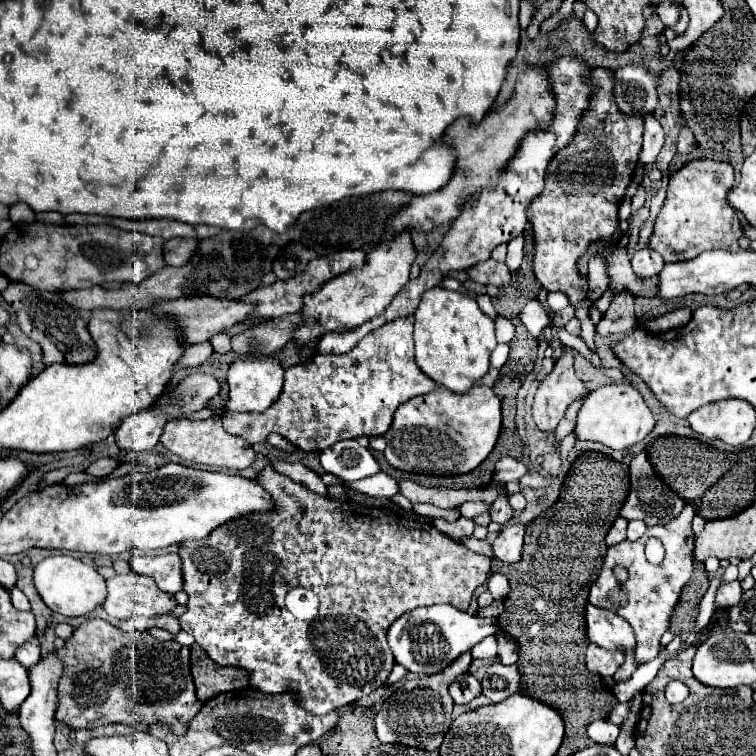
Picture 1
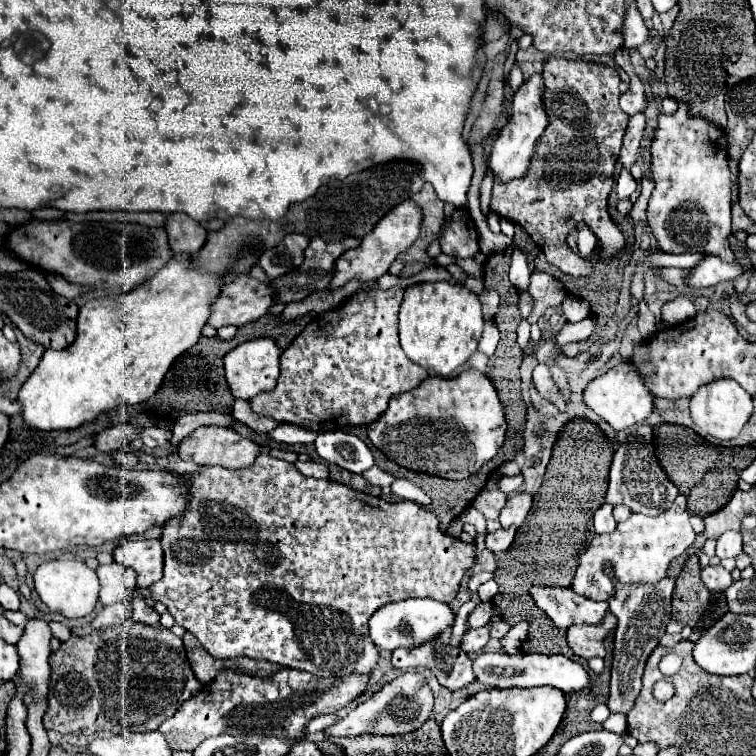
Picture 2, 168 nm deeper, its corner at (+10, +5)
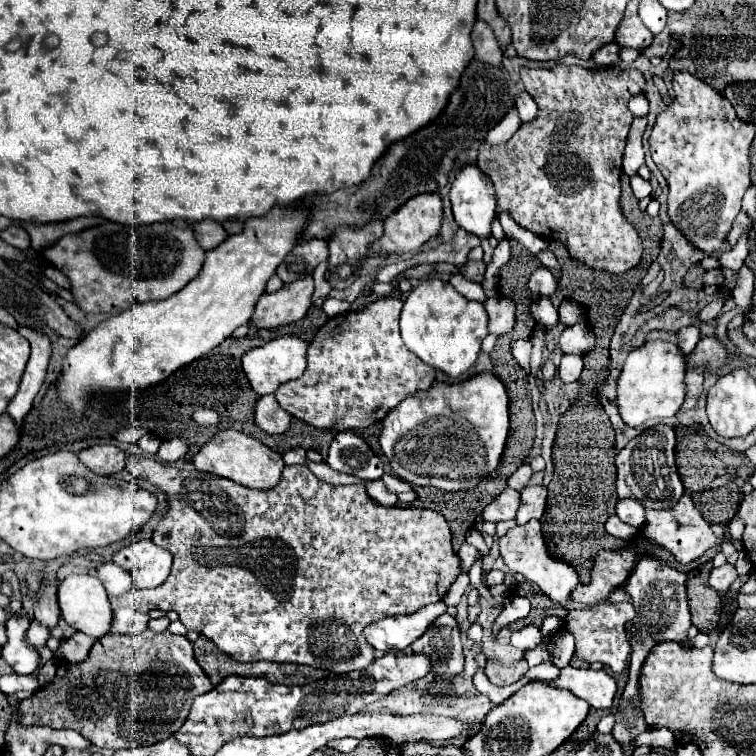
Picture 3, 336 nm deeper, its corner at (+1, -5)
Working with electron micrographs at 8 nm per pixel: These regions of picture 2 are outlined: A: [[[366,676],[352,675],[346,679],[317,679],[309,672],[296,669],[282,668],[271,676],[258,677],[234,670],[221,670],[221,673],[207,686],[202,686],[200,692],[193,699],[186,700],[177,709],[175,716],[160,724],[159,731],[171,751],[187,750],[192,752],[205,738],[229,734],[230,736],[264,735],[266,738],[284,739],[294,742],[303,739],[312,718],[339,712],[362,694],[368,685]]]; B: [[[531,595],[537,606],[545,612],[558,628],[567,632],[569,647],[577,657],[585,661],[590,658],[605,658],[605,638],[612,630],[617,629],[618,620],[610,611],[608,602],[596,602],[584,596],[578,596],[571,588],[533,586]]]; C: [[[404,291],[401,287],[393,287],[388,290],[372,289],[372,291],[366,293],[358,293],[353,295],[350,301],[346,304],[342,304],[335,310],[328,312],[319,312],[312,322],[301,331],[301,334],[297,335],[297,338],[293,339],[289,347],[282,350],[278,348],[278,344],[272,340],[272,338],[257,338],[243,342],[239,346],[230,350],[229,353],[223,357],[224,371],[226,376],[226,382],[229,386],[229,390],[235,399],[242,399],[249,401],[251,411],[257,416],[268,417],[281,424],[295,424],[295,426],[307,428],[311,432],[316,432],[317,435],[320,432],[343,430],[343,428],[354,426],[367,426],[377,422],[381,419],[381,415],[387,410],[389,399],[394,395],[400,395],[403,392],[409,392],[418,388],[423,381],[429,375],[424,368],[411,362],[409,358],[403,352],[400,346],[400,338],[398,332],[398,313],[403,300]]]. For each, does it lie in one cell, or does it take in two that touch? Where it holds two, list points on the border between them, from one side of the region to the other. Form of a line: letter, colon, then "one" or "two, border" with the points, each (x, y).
A: one
B: two, border (609, 611), (595, 625), (573, 624), (565, 630)
C: two, border (283, 350), (279, 355), (276, 385), (270, 391), (255, 395), (250, 401)

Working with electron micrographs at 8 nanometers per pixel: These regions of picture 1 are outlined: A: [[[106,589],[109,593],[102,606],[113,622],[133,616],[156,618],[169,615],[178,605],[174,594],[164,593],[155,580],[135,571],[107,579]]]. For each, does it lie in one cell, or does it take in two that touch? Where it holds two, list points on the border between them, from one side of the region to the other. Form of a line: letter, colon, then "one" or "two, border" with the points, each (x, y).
A: one

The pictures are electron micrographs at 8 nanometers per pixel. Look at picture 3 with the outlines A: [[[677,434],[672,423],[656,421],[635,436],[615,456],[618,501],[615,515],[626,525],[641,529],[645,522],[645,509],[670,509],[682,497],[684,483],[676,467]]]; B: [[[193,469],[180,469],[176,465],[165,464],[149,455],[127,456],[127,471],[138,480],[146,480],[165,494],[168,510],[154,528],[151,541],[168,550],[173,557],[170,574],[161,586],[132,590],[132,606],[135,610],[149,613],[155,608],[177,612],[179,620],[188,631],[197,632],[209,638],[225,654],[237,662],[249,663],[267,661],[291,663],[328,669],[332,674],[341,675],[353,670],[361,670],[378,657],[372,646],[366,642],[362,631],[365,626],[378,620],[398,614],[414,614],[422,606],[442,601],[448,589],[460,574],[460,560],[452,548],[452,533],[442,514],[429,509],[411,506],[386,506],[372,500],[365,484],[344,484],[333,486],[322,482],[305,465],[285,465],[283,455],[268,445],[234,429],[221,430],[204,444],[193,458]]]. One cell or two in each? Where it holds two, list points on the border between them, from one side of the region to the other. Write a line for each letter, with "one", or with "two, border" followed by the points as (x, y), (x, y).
A: two, border (618, 497), (633, 497), (645, 508)
B: two, border (285, 465), (279, 481), (270, 489), (262, 490), (253, 489), (226, 477), (194, 468)

